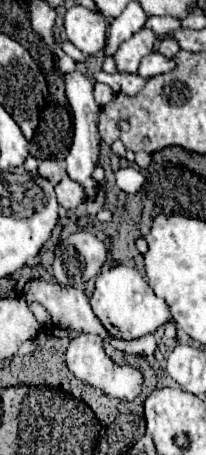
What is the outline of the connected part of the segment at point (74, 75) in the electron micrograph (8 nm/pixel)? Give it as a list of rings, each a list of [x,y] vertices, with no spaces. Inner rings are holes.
[[[68,72],[64,74],[64,82],[66,82],[66,98],[68,104],[72,108],[72,116],[74,116],[74,142],[70,146],[70,152],[66,156],[66,166],[68,166],[68,176],[76,182],[80,182],[88,194],[88,198],[96,196],[96,188],[98,184],[90,178],[92,170],[96,168],[98,162],[98,150],[100,150],[100,136],[98,136],[98,116],[100,116],[100,106],[94,100],[94,82],[90,78],[86,78],[80,72]]]

